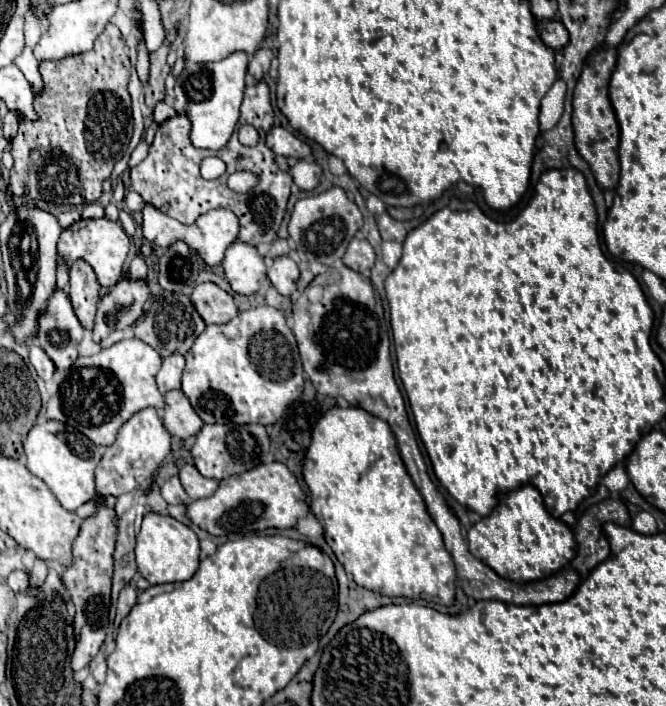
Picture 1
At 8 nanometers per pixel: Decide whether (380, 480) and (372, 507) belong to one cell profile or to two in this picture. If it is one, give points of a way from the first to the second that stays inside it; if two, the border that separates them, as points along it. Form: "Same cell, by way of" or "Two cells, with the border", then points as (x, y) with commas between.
Same cell, by way of (367, 493)

